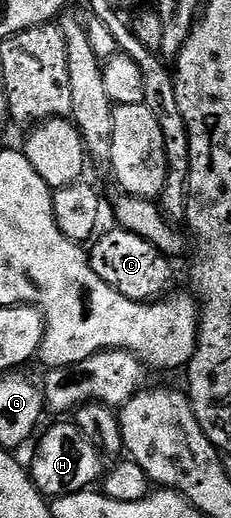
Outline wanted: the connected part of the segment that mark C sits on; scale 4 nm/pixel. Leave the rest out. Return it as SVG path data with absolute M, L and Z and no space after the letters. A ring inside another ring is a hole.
M112 229L106 234L98 233L88 247L89 264L95 276L99 276L103 284L115 288L115 292L127 296L127 300L152 302L160 299L173 282L173 266L169 263L172 261L159 248L143 240L143 236L135 236L130 230Z

